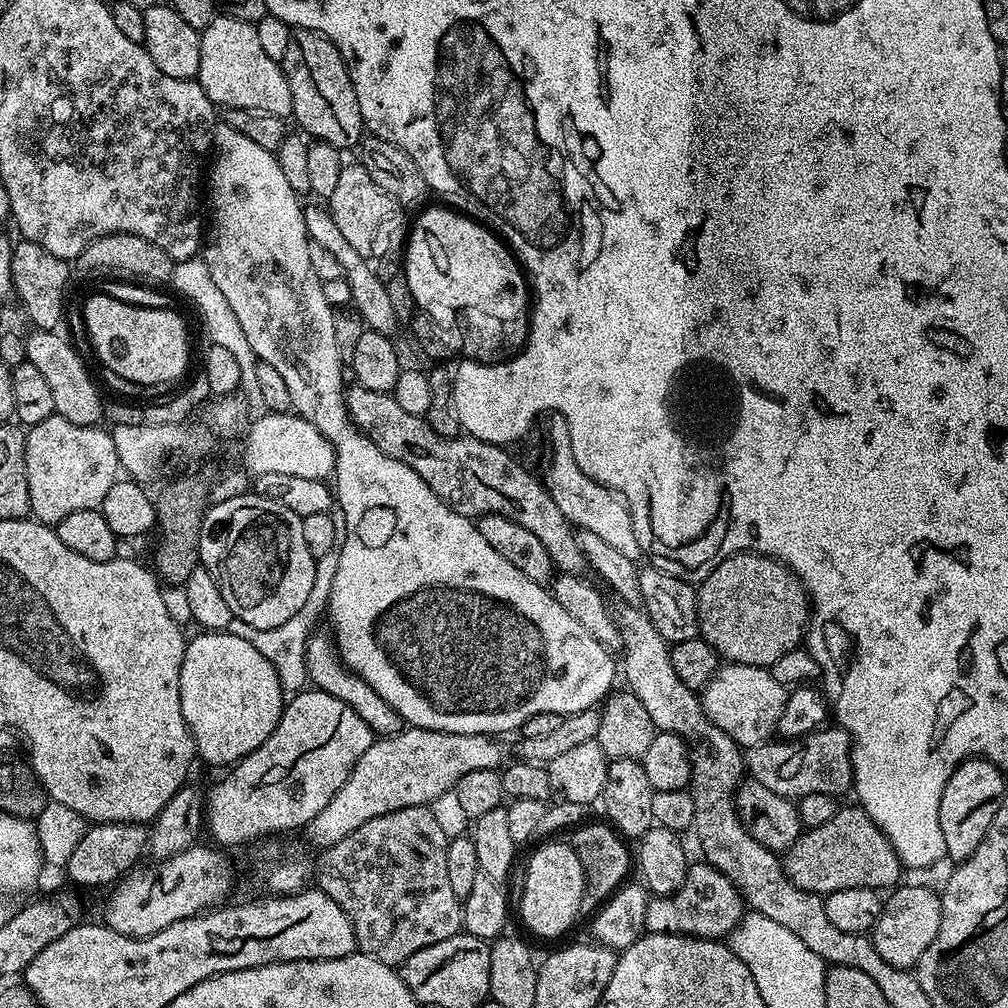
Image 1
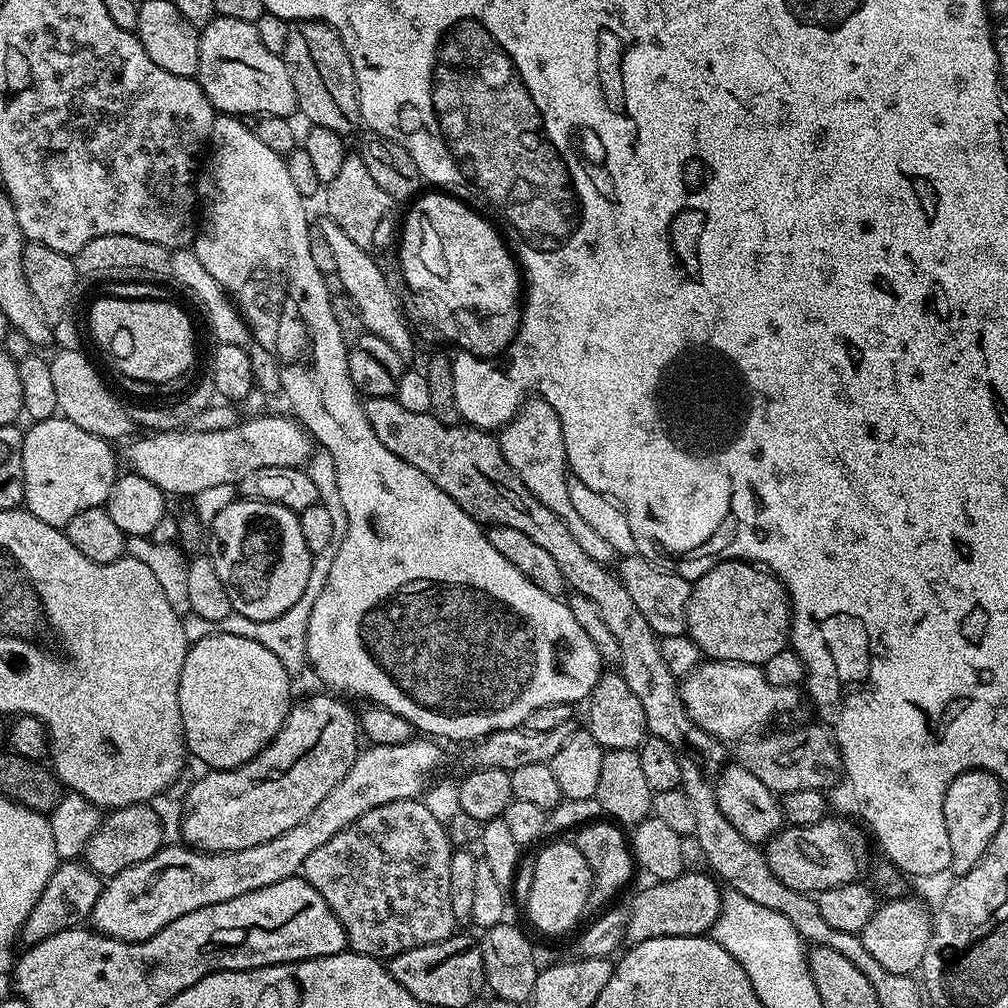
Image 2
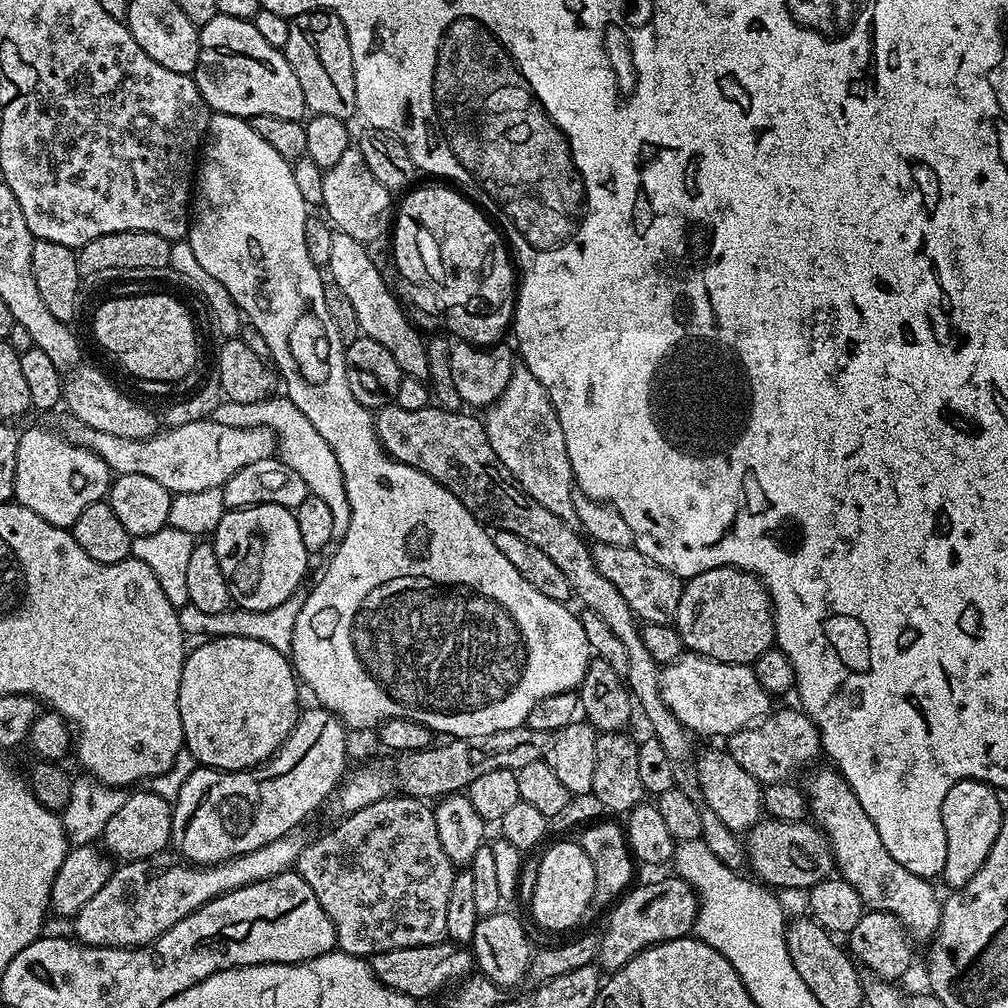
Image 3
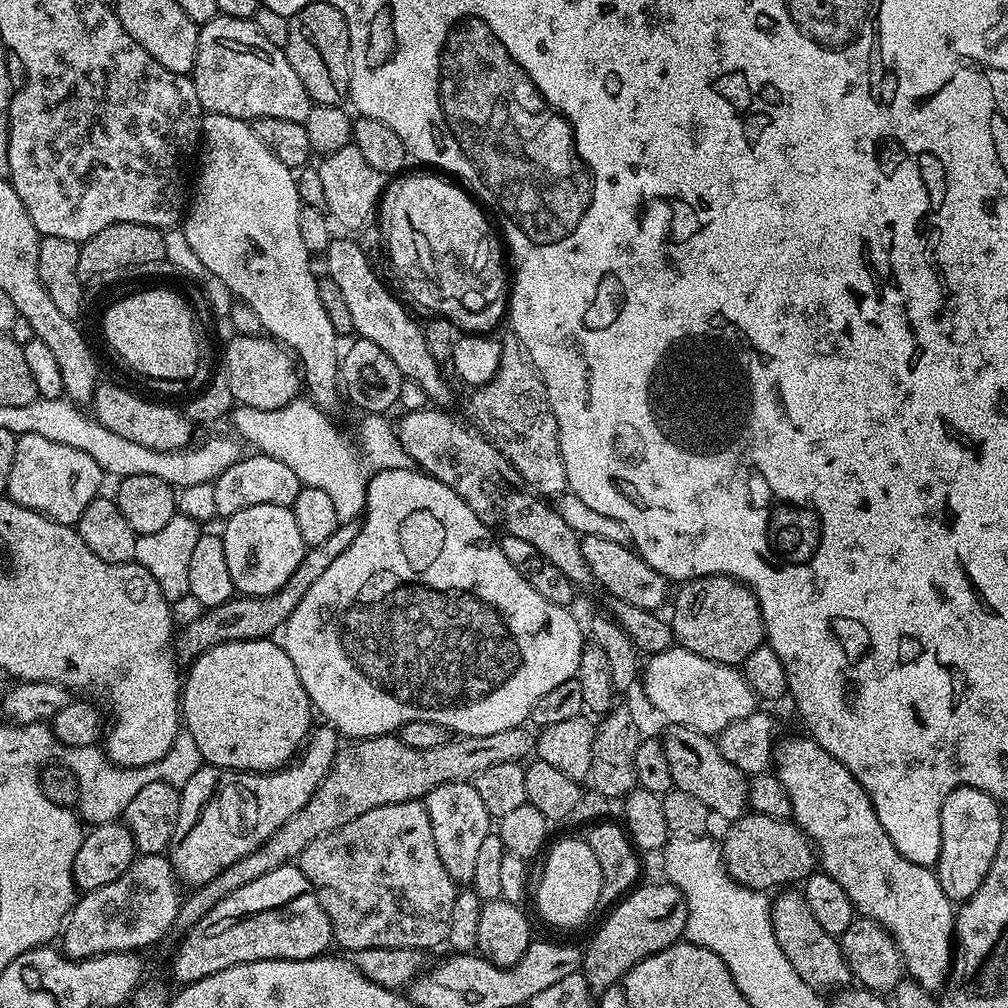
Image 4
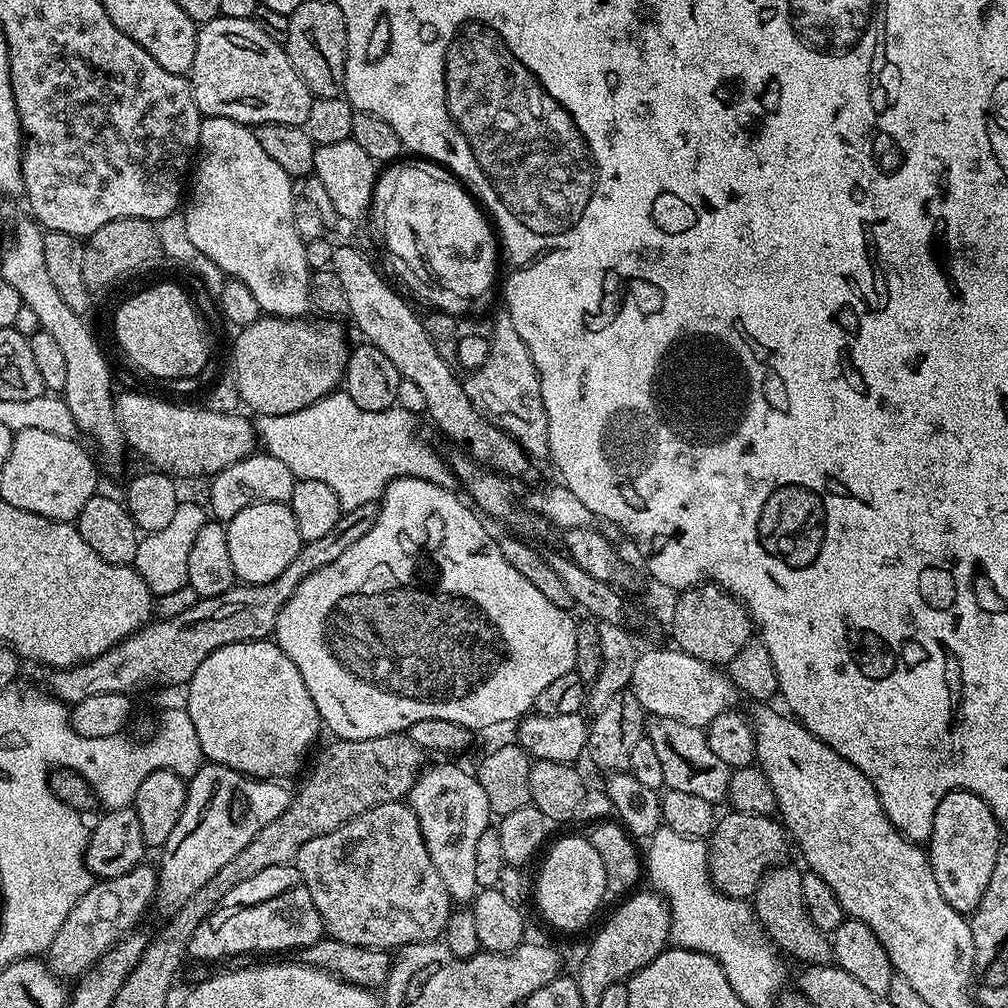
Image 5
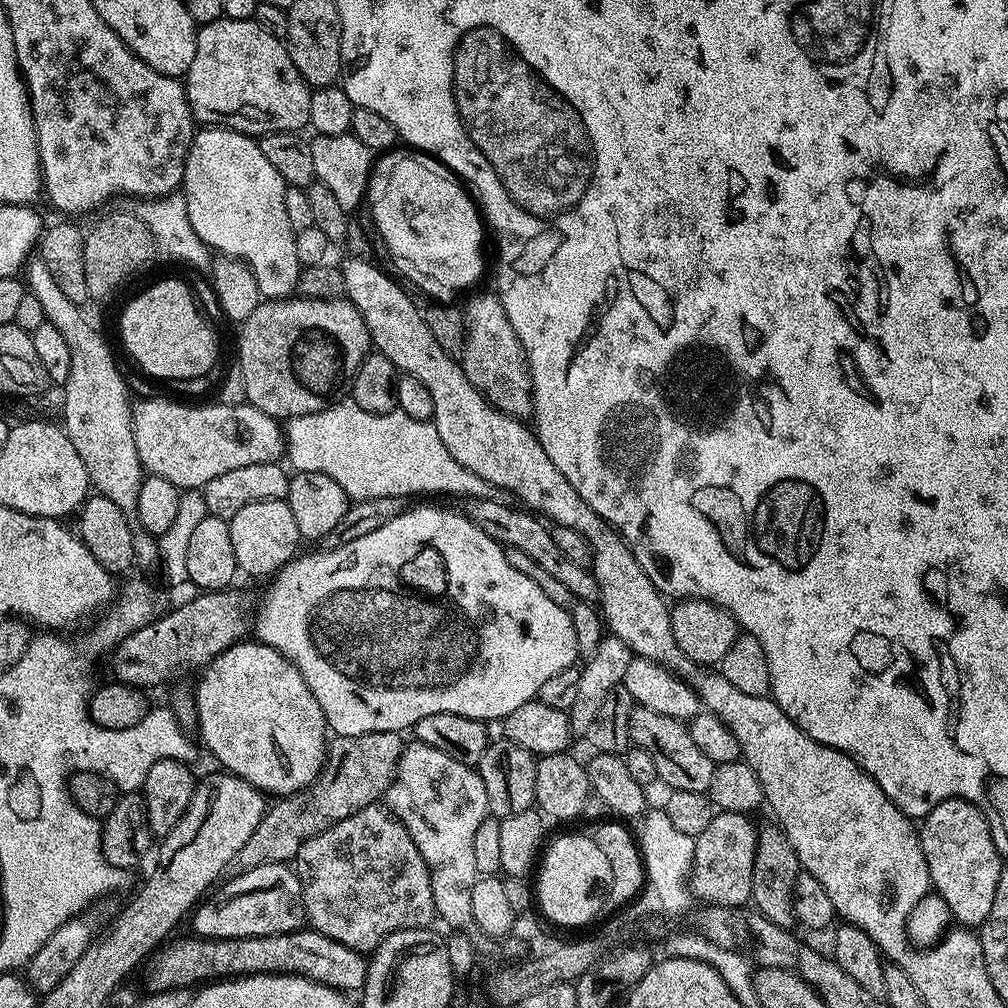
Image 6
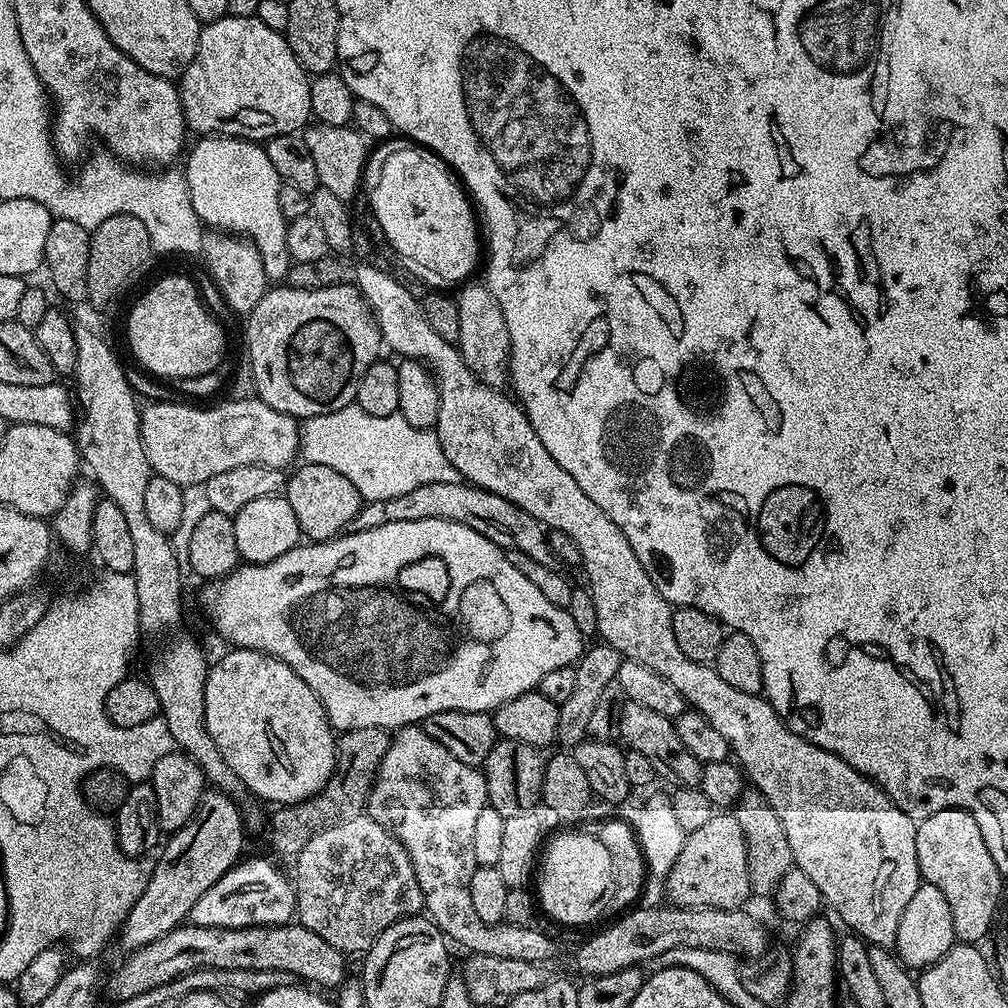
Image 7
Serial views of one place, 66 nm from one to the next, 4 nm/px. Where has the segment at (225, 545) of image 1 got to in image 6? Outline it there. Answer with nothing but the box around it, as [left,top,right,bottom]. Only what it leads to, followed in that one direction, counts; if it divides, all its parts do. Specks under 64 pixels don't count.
[228,500,302,577]

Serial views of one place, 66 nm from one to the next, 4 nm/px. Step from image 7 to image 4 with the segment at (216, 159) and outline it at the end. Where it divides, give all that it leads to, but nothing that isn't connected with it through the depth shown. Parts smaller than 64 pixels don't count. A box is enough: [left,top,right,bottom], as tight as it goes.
[182,112,342,410]

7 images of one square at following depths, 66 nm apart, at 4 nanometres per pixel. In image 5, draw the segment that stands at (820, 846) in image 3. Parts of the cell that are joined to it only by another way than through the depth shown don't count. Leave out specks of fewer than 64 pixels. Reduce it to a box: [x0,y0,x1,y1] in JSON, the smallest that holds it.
[707,811,789,900]

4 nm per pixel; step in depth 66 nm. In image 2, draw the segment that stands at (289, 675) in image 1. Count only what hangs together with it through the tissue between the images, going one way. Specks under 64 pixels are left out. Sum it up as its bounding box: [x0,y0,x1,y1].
[182,541,342,674]

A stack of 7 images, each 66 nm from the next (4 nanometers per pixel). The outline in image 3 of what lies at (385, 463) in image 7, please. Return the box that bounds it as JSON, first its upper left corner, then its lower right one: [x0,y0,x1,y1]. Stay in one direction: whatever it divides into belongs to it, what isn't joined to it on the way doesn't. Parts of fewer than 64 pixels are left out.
[211,396,350,540]

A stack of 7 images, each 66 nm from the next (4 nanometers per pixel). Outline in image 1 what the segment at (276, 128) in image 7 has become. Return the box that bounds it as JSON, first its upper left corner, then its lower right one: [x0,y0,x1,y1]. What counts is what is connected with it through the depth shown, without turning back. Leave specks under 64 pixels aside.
[198,14,292,117]

